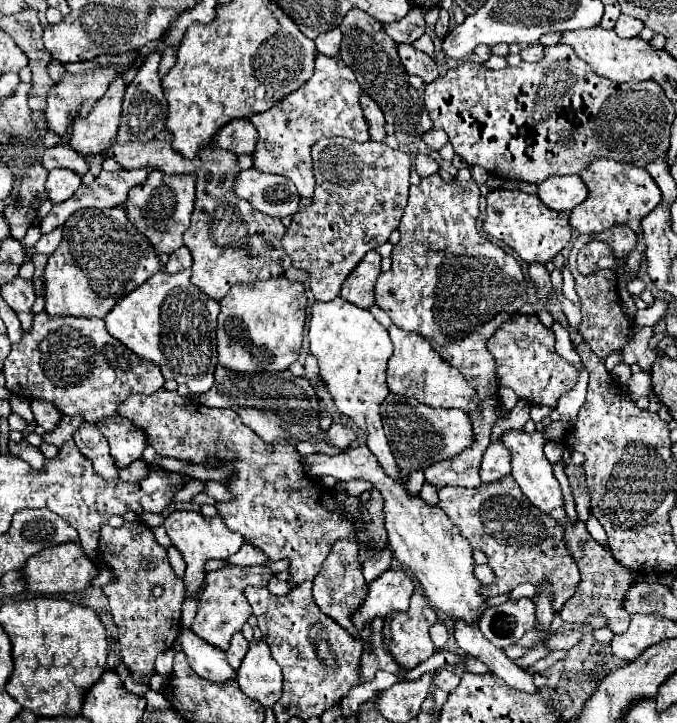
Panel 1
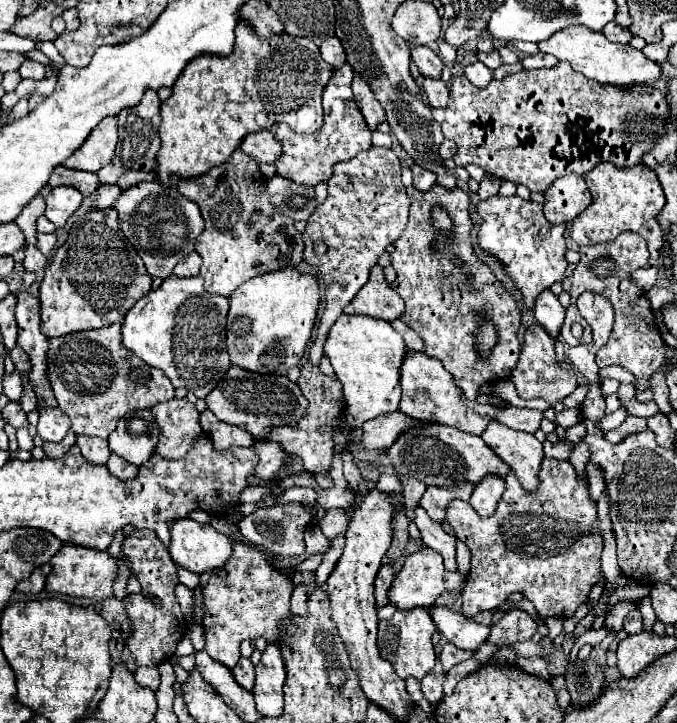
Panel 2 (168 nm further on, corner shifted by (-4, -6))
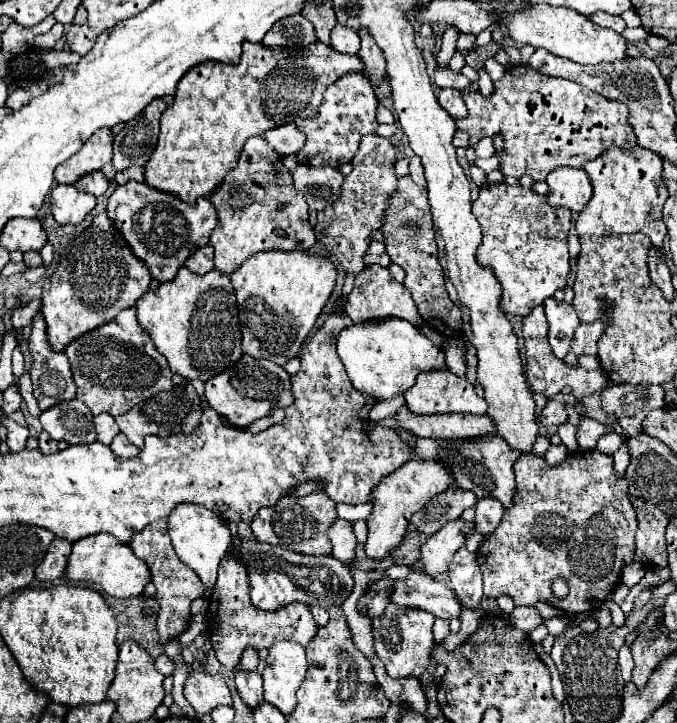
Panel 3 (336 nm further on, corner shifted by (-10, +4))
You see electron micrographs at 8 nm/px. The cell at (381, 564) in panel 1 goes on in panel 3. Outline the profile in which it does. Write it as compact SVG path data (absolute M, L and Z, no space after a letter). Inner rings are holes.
M381 576L373 586L371 586L371 594L365 594L357 608L365 610L367 616L375 618L379 614L383 614L383 610L391 604L391 578L389 576Z

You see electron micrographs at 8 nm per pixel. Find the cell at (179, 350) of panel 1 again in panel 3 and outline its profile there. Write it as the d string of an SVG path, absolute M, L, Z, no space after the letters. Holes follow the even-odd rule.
M183 266L171 282L163 282L157 290L143 294L135 310L139 326L167 358L175 374L207 382L243 356L235 292L229 276L217 274L217 270L197 276Z

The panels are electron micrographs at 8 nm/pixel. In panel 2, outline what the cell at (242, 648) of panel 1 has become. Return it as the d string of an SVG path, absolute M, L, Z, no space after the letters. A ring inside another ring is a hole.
M241 658L231 672L233 672L235 682L237 682L241 688L245 688L245 690L249 690L249 692L253 690L253 684L255 684L255 668L253 668L253 664L251 664L249 658Z

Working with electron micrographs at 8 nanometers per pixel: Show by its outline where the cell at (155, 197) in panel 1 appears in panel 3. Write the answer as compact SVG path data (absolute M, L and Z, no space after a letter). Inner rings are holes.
M135 180L113 190L113 194L109 196L107 212L129 242L131 250L135 250L135 256L147 264L151 276L159 282L175 278L185 260L197 248L209 242L209 234L217 226L215 208L207 198L199 198L195 204L187 204L175 194Z

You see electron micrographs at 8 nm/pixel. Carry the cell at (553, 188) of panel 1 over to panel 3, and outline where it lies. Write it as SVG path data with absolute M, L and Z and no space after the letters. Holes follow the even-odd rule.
M557 168L547 176L549 206L581 212L593 196L593 186L583 168Z

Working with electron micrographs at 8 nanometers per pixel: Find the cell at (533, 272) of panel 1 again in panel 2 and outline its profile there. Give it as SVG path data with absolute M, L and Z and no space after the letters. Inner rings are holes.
M545 290L537 296L535 302L535 318L537 322L545 328L545 332L551 336L553 342L559 340L559 330L563 326L563 318L565 318L565 308L561 306L561 302L557 300L557 296L551 290Z

